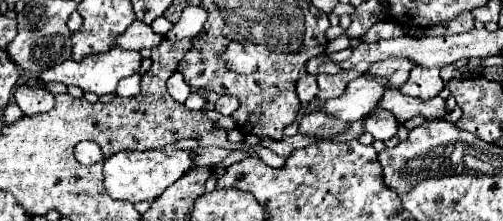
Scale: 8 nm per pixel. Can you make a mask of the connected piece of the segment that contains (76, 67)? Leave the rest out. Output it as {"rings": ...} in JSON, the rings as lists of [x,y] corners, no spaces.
{"rings":[[[114,47],[104,55],[88,55],[88,59],[72,61],[58,65],[58,81],[64,85],[78,85],[82,91],[96,95],[116,93],[120,79],[138,73],[140,53]]]}

